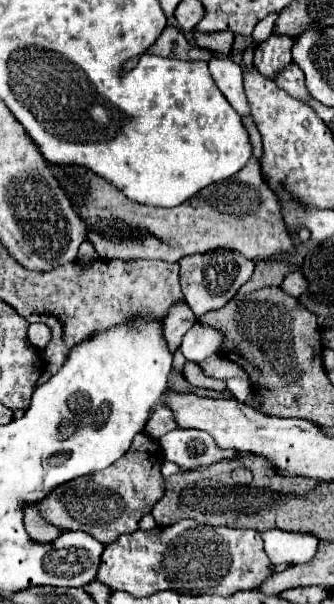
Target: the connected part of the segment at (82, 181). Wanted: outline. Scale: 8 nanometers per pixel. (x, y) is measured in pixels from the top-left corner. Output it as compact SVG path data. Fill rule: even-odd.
M251 158L247 166L231 178L199 190L175 208L155 208L133 202L87 168L63 168L51 162L49 168L83 218L87 226L87 240L95 246L101 258L119 258L125 262L139 258L179 262L189 254L229 248L239 250L247 260L259 262L295 252L295 244L285 228L277 194L267 186L257 158ZM79 188L83 188L83 192L75 192Z

